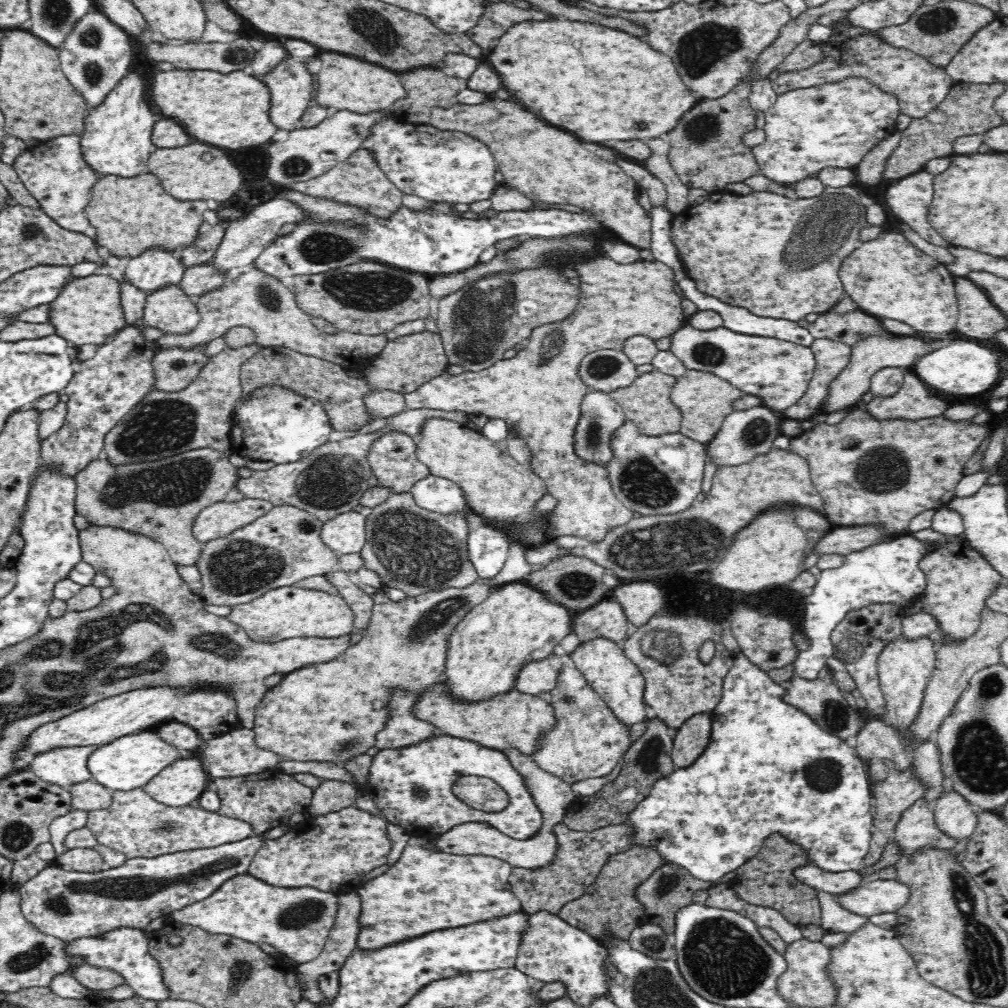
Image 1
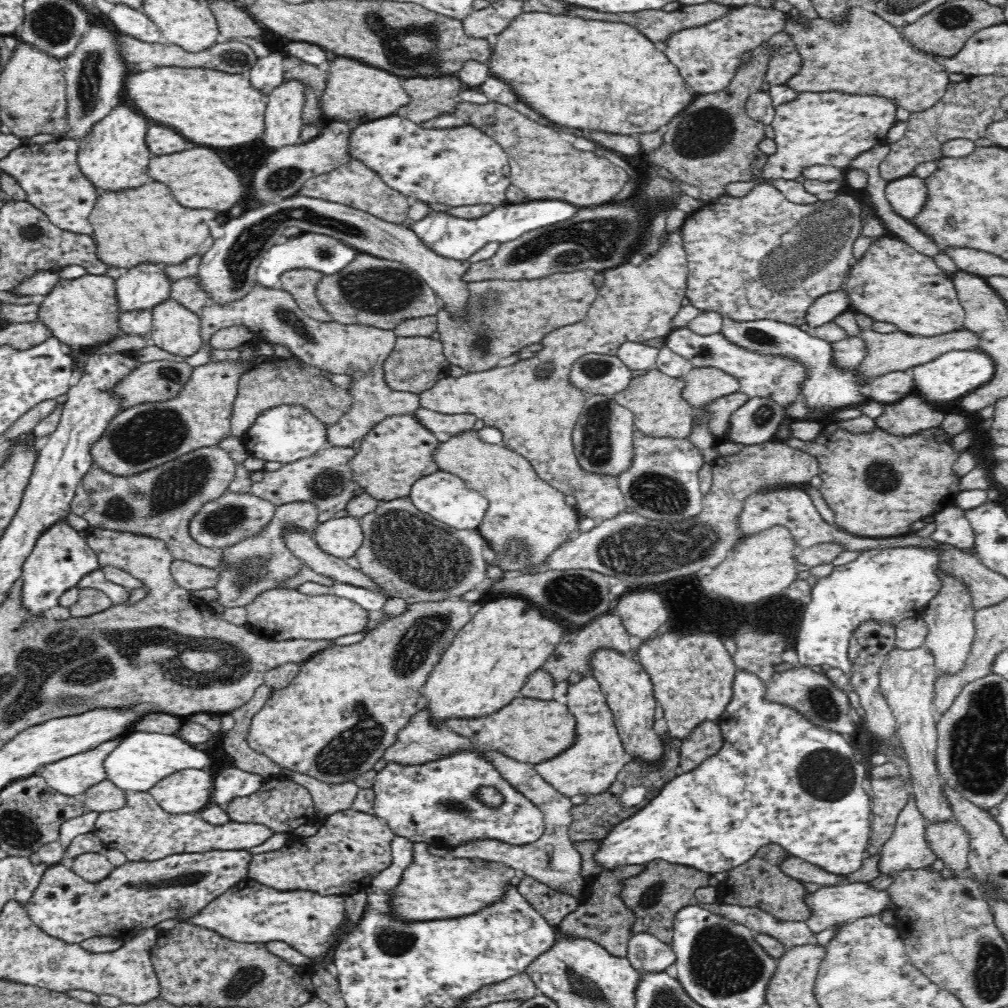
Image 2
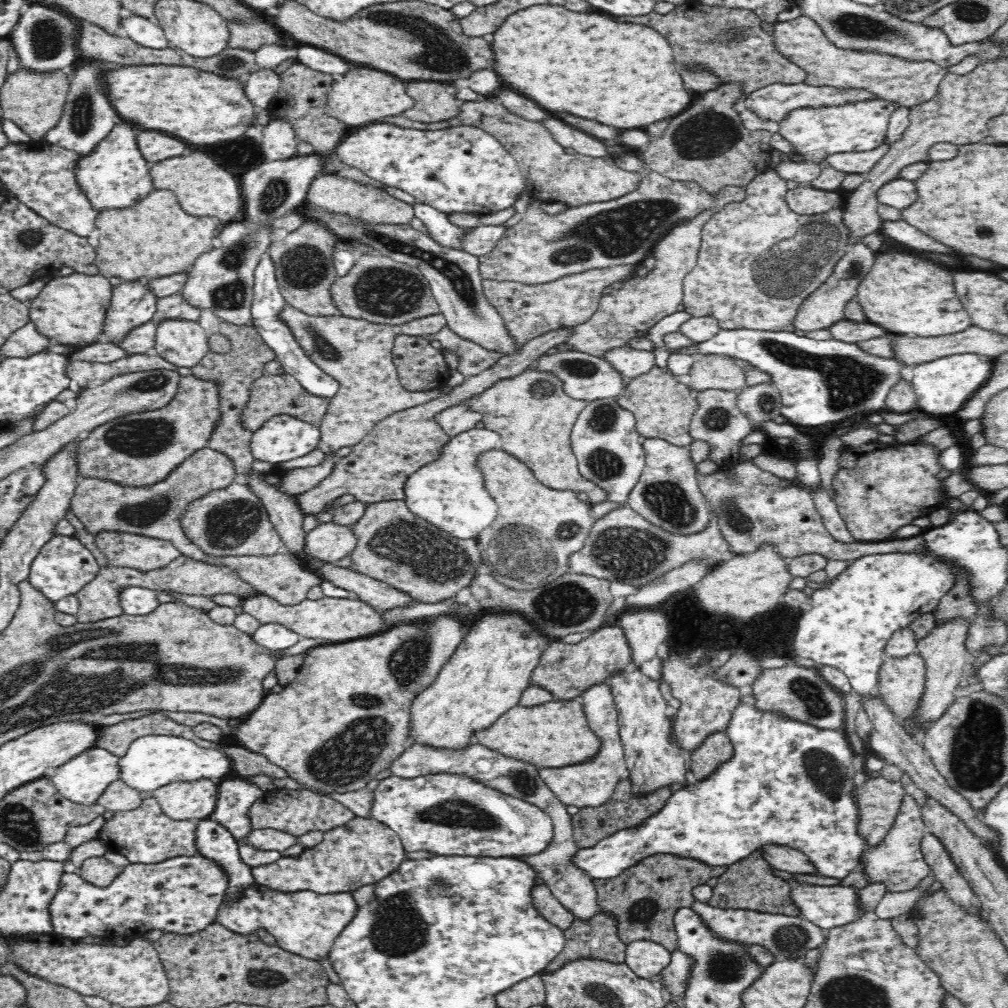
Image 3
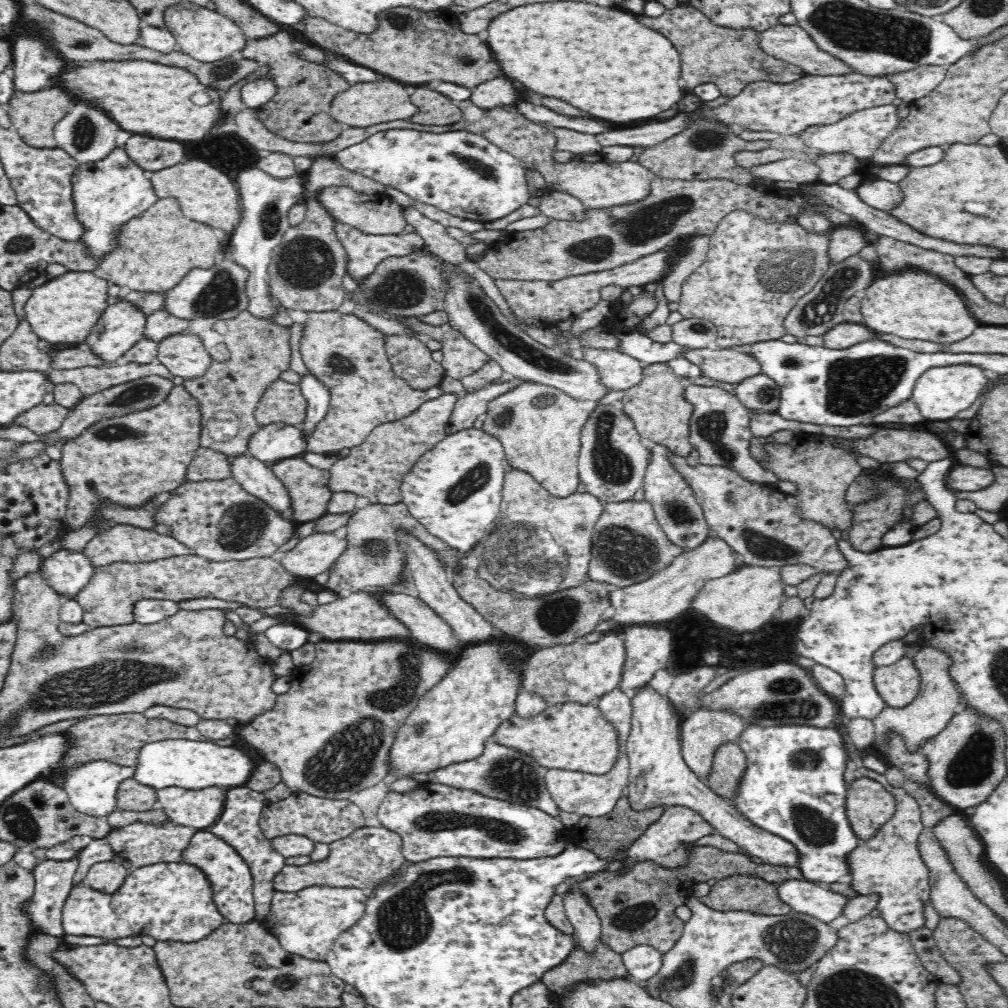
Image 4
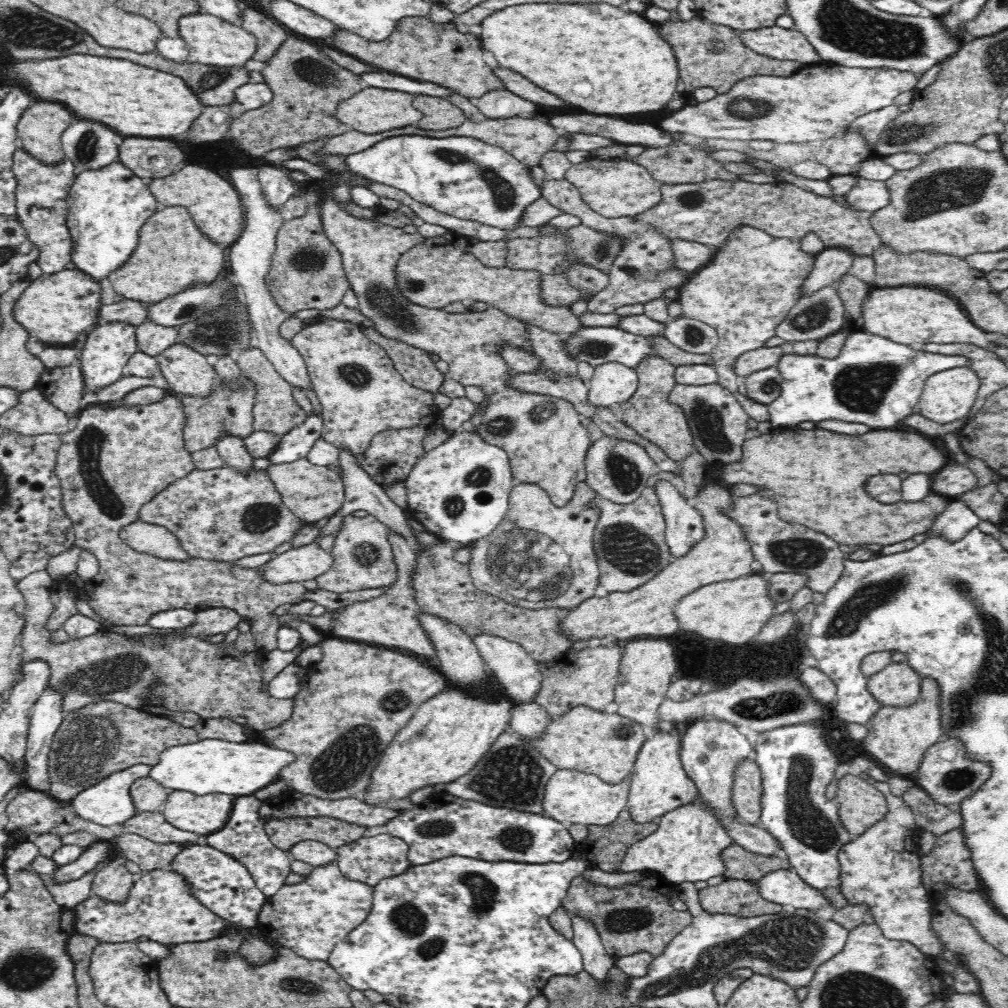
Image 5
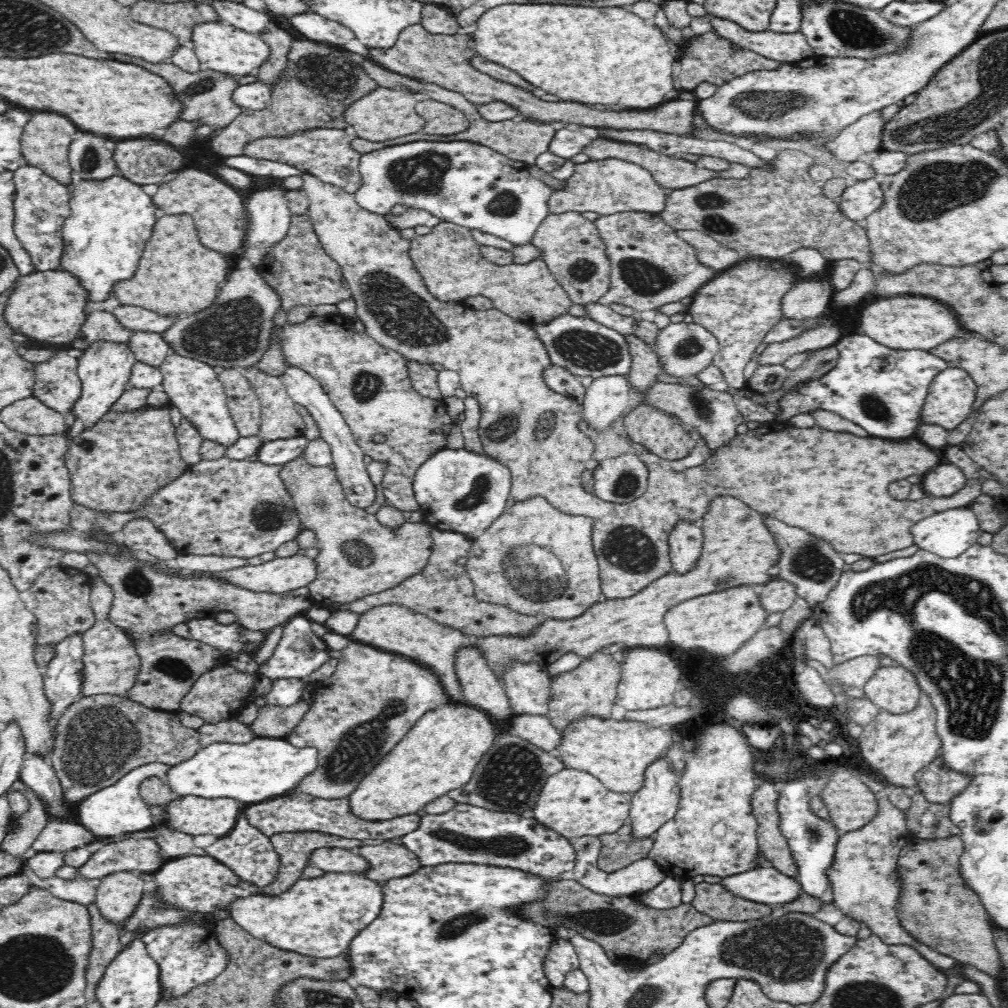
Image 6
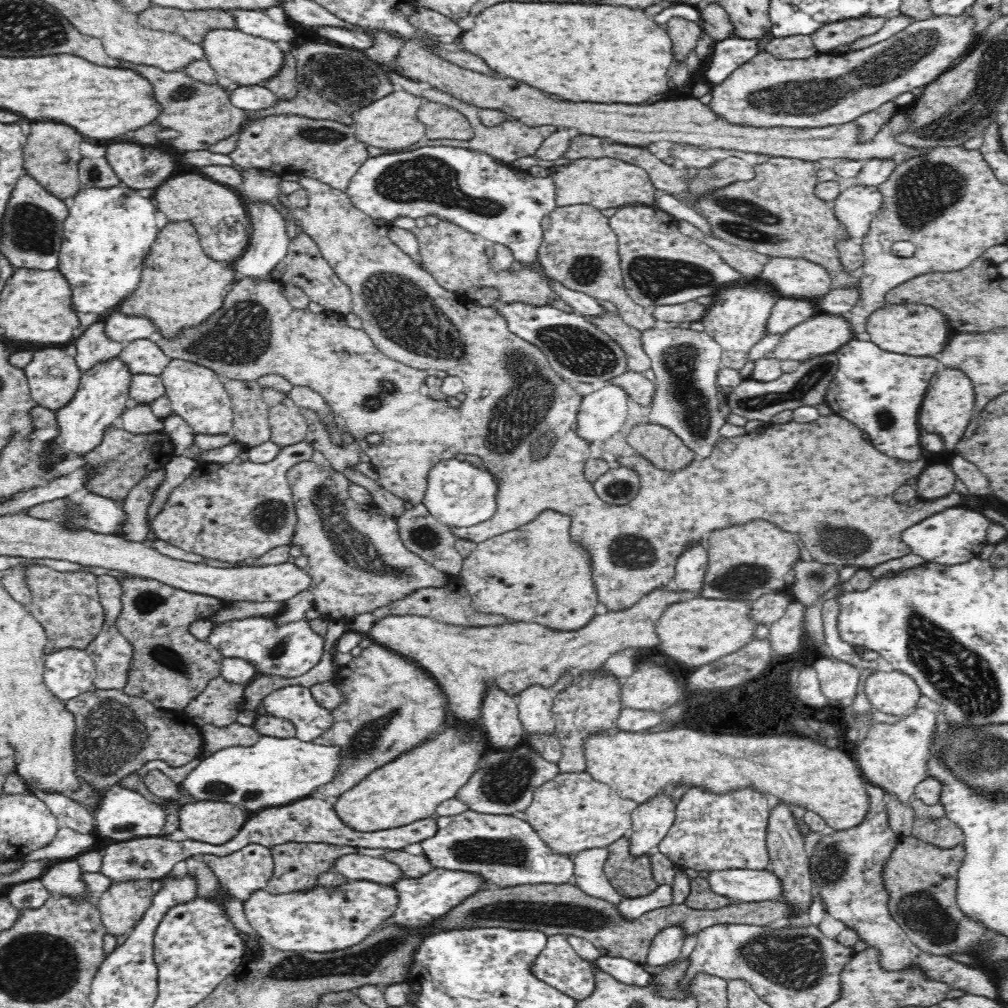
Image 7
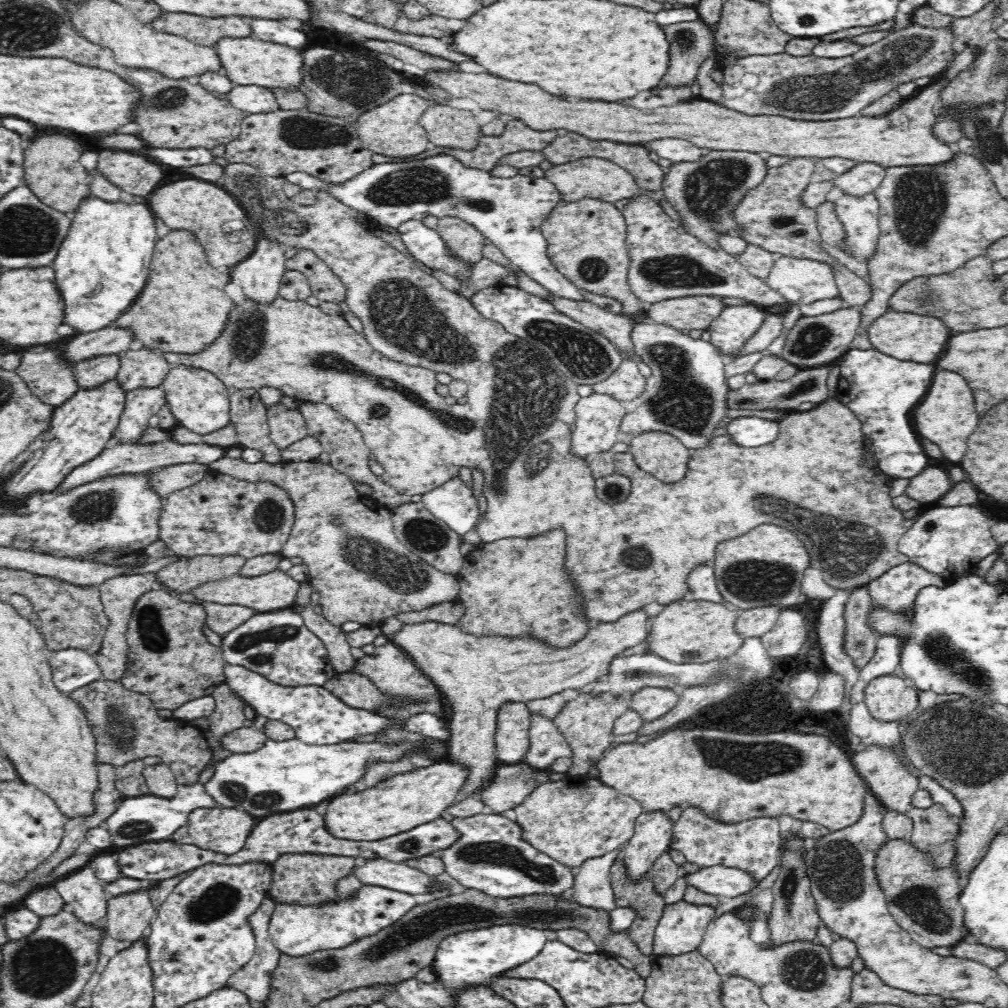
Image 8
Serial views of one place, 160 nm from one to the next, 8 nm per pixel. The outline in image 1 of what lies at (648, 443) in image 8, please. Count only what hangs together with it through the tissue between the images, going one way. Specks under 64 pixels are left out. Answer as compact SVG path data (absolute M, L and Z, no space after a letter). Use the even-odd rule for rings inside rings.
M658 370L638 375L630 386L609 392L610 396L624 409L626 419L637 426L645 435L678 433L682 425L682 410L670 398L677 377L668 376Z

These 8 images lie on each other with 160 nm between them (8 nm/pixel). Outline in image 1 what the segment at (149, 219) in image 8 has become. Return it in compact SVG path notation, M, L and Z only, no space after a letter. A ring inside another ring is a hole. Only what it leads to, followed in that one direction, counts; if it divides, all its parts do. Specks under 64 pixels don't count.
M129 73L126 78L120 80L114 90L108 93L100 106L89 110L84 119L80 150L84 161L99 177L114 175L120 178L132 178L148 173L148 159L156 150L151 136L154 122L158 122L160 114L154 114L150 108L146 98L148 82L144 80L144 74Z

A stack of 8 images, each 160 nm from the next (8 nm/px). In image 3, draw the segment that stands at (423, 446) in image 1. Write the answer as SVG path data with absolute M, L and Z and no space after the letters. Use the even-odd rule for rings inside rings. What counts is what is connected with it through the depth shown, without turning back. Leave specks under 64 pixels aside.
M501 448L481 454L479 467L486 490L498 505L494 522L476 538L481 561L490 567L490 574L500 583L511 584L518 591L527 591L570 573L570 556L582 550L592 525L597 521L592 515L592 504L579 499L574 491L554 490L544 486L524 462Z

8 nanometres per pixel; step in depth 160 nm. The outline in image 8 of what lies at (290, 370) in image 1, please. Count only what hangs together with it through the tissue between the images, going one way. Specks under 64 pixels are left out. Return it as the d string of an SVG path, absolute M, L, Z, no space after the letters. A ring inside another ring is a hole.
M279 403L267 408L267 421L269 437L280 450L309 435L303 415L298 410L286 410Z

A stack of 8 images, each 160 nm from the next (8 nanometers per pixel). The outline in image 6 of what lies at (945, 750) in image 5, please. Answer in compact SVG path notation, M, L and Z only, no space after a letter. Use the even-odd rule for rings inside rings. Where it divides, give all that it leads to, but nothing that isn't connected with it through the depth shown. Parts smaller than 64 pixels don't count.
M940 756L930 766L920 770L915 777L921 794L934 804L948 804L956 794L962 793L969 786L970 780L966 774L949 770Z

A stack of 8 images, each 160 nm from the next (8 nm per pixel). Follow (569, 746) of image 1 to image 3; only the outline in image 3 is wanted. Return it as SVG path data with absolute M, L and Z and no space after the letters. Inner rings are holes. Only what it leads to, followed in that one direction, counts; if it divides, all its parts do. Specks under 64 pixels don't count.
M600 683L585 690L580 698L590 728L600 737L601 749L596 760L564 768L540 768L540 777L547 788L566 806L596 808L610 802L622 779L629 778L623 744L619 735L619 720L611 686Z

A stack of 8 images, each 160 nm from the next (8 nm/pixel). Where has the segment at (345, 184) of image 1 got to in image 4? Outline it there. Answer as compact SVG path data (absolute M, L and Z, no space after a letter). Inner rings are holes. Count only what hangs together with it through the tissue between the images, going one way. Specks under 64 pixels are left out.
M333 186L319 194L319 200L326 210L339 222L350 224L366 234L402 234L407 222L402 215L399 198L390 198L386 193L366 194L347 186Z

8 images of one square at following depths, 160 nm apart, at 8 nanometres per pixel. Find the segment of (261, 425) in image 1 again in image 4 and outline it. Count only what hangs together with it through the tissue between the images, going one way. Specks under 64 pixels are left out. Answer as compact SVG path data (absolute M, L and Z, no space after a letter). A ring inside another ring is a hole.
M282 423L259 427L247 445L247 453L262 462L276 463L292 456L304 455L308 451L298 426Z

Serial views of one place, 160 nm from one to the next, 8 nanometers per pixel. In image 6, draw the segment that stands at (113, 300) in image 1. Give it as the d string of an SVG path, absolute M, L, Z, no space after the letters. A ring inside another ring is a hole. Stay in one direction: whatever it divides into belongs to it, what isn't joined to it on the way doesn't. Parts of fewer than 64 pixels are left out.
M64 270L34 271L28 275L20 275L12 288L12 298L8 297L4 308L4 321L12 331L24 334L28 339L47 342L55 345L65 345L78 338L82 324L87 318L84 313L86 302L89 302L88 292L80 285L76 276Z

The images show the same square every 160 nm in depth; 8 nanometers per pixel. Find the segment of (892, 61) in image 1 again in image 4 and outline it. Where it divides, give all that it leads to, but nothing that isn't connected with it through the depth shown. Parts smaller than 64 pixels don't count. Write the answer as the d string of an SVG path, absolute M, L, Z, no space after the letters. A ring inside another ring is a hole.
M779 22L776 26L768 27L768 30L759 32L758 47L774 58L801 67L805 75L839 76L852 72L846 63L818 48L812 37L798 25L786 26ZM924 65L916 70L890 75L889 79L896 85L897 97L904 103L930 94L946 77L947 70L943 65Z

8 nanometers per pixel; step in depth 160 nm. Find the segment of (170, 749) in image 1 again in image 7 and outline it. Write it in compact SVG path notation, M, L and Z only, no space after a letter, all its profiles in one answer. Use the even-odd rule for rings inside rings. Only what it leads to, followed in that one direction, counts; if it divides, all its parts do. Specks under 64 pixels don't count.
M261 735L254 746L231 746L205 756L202 763L192 765L190 776L182 785L197 801L226 802L254 814L268 807L286 806L312 797L318 788L336 780L340 764L339 746L304 742L298 737Z

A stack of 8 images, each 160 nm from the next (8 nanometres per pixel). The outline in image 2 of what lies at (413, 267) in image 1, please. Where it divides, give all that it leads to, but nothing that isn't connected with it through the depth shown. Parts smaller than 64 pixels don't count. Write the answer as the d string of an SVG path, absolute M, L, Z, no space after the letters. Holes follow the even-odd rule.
M548 199L530 201L521 205L502 205L495 207L489 214L476 219L464 219L447 214L446 211L432 211L420 221L408 221L408 226L416 233L427 248L440 256L467 260L488 242L508 242L522 236L524 232L550 226L556 222L568 221L578 212L579 207L569 202ZM293 231L293 235L287 234L287 239L279 245L272 246L261 258L256 270L256 284L265 290L276 290L281 287L281 275L286 273L286 270L302 266L313 268L324 275L340 273L354 260L357 253L358 250L354 247L328 235Z

